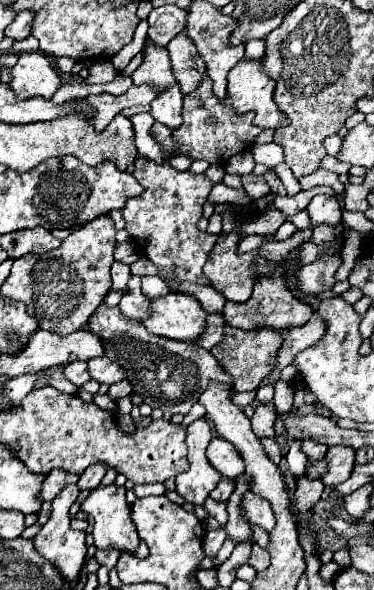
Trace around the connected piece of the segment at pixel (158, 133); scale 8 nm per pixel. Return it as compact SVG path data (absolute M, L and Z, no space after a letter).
M153 123L151 135L163 149L163 163L155 163L143 155L137 155L133 175L145 187L145 191L141 197L128 199L125 209L122 209L125 229L131 239L137 241L139 247L143 247L147 258L159 269L163 269L167 281L209 285L209 279L203 275L203 265L217 237L199 231L197 223L203 217L203 203L207 201L213 183L205 175L193 175L191 171L177 171L175 167L171 167L169 159L177 155L177 145L165 125Z

